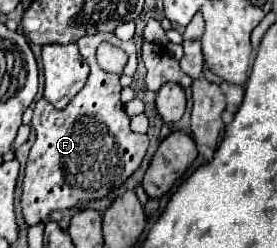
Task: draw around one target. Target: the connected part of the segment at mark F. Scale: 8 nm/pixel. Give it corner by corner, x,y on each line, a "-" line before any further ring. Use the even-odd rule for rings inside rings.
114,32
82,36
76,44
80,54
90,66
86,86
72,98
64,110
56,110
50,102
40,98
34,106
32,126
36,130
36,142
22,178
22,214
28,226
40,224
50,212
74,208
76,204
100,200
112,190
120,188
142,164
148,150
148,136
134,134
130,130
130,116
120,102
120,74
104,72
96,62
96,48
102,42
110,42
128,54
124,74
136,70
136,46
132,40
122,42

